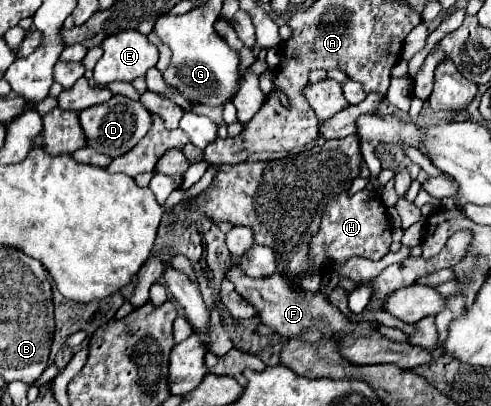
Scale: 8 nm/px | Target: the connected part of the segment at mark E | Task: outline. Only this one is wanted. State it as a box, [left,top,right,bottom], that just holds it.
[93,29,159,85]

